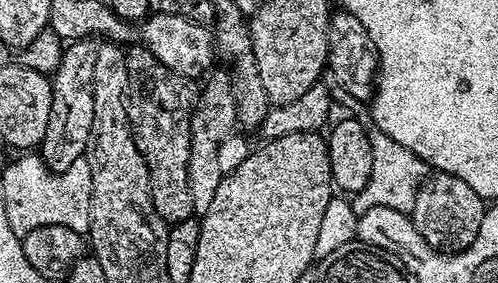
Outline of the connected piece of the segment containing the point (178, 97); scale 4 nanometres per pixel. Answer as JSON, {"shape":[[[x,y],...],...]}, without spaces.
{"shape":[[[132,44],[130,48],[126,50],[127,54],[127,66],[129,67],[129,91],[127,92],[127,119],[131,123],[131,134],[133,139],[137,143],[137,147],[141,151],[141,155],[145,159],[147,164],[147,170],[149,171],[149,187],[151,188],[151,194],[153,195],[153,207],[157,211],[157,215],[161,215],[161,219],[166,221],[168,226],[181,223],[185,219],[196,216],[194,207],[193,191],[191,190],[190,183],[190,117],[192,109],[195,106],[197,98],[197,89],[191,85],[192,82],[188,78],[175,74],[169,67],[165,67],[165,64],[158,61],[157,56],[153,55],[152,51],[146,49],[145,46],[140,44]]]}

